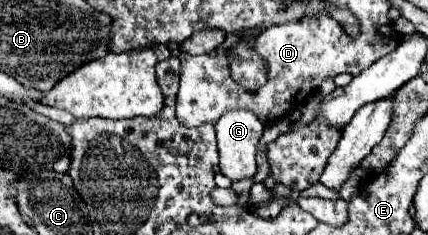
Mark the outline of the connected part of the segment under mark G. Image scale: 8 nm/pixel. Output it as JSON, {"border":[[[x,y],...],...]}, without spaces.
{"border":[[[226,110],[216,122],[220,170],[232,182],[256,174],[256,148],[264,126],[252,110]]]}

